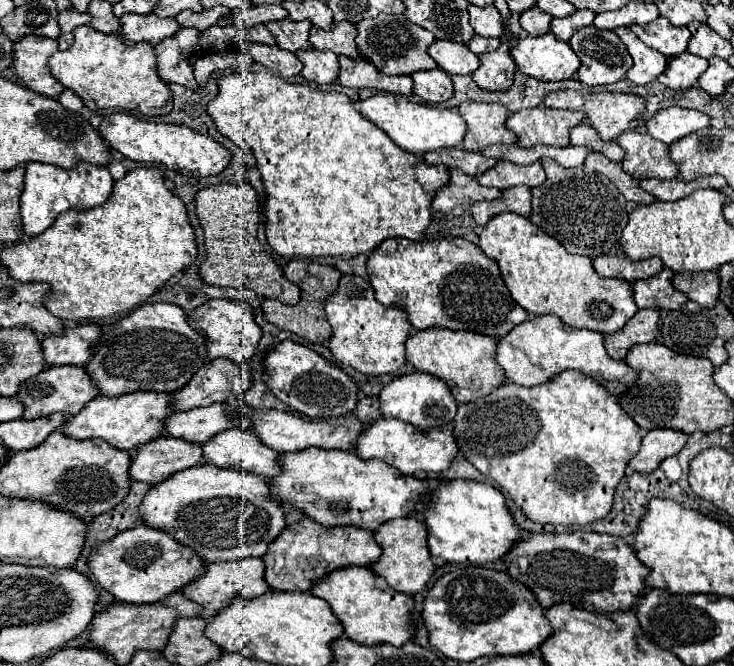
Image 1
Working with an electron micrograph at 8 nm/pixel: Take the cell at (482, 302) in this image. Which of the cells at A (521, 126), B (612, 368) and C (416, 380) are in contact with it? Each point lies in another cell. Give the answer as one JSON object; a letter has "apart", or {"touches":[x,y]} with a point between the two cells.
{"A":"apart","B":{"touches":[514,327]},"C":"apart"}

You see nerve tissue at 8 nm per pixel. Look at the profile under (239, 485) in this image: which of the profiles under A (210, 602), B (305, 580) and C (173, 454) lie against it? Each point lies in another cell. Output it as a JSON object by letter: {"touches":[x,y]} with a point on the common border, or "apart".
{"A":{"touches":[235,559]},"B":{"touches":[272,541]},"C":{"touches":[177,472]}}

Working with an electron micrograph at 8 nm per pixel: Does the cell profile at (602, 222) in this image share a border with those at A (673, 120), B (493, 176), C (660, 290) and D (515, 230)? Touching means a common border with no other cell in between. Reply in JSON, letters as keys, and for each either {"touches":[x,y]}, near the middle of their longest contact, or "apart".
{"A":"apart","B":{"touches":[544,172]},"C":"apart","D":{"touches":[557,240]}}

